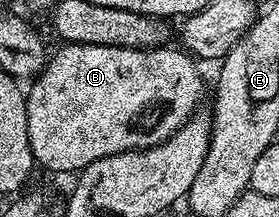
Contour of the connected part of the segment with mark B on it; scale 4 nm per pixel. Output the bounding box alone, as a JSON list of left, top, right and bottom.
[27,44,203,174]

